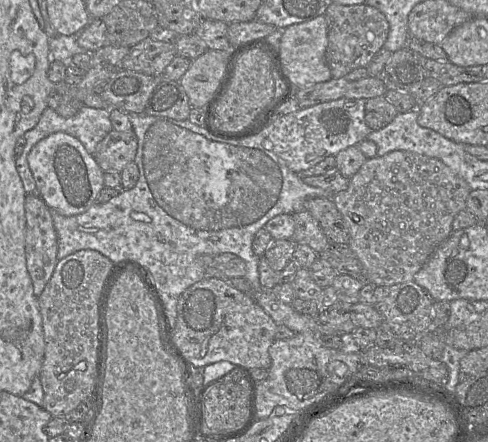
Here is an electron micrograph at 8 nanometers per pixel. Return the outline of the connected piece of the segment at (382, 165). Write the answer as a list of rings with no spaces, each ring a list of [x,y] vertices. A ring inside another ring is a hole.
[[[396,150],[383,156],[376,156],[374,158],[367,159],[359,171],[350,178],[348,188],[345,191],[341,191],[333,195],[332,200],[346,222],[349,231],[348,245],[361,262],[366,272],[367,283],[378,287],[413,281],[416,273],[425,265],[438,246],[442,244],[453,232],[453,220],[460,211],[466,209],[466,200],[471,191],[472,189],[469,184],[463,178],[454,173],[442,161],[409,151]]]

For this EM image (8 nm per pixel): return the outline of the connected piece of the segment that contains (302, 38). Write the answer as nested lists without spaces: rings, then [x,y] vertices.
[[[324,15],[284,29],[278,51],[284,70],[296,88],[325,82],[332,78],[325,58],[327,44],[327,22]]]

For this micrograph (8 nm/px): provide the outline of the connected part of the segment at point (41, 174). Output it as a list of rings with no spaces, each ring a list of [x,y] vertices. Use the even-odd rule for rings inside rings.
[[[56,132],[36,143],[28,155],[28,164],[36,183],[36,193],[51,209],[64,216],[73,216],[86,212],[95,204],[100,191],[104,188],[104,171],[99,167],[93,155],[74,136]]]

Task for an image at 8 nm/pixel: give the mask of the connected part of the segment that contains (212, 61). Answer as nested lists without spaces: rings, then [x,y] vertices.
[[[207,49],[191,61],[179,83],[191,107],[202,108],[215,91],[225,68],[225,52]]]

